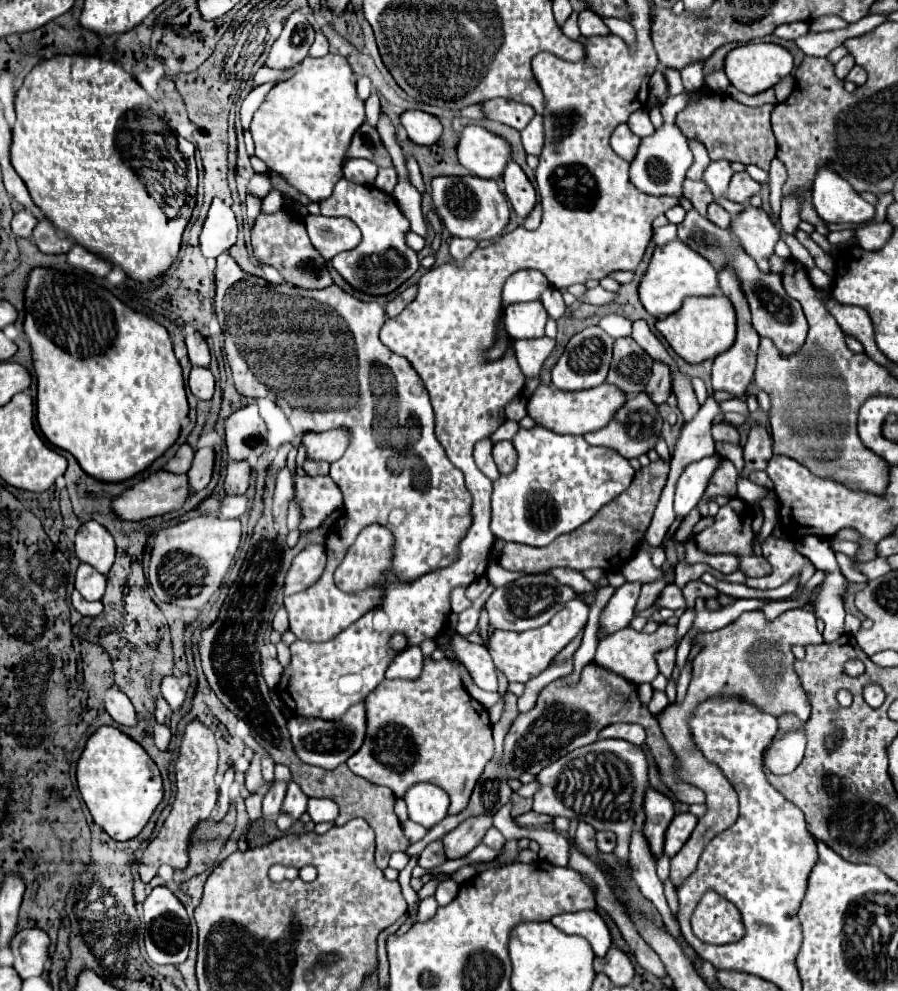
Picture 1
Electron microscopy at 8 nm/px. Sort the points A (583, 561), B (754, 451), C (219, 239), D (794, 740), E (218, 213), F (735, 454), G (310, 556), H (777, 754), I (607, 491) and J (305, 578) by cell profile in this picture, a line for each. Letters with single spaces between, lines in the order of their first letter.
A
B
C E
D H
F
G J
I

